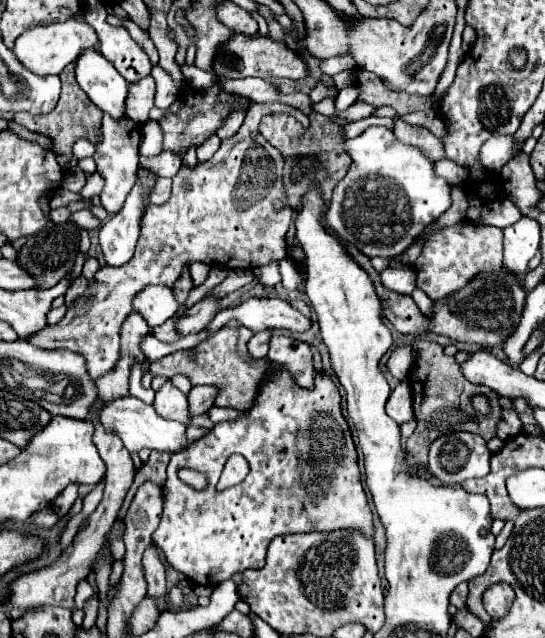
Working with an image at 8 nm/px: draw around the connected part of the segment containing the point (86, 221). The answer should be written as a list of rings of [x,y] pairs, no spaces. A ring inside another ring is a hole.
[[[80,209],[80,211],[70,213],[70,221],[74,225],[78,225],[78,227],[84,227],[84,229],[92,229],[92,227],[98,227],[100,225],[100,221],[94,215],[90,215],[88,209]]]

